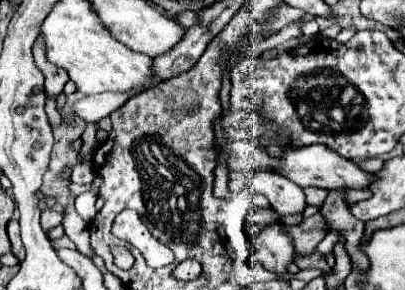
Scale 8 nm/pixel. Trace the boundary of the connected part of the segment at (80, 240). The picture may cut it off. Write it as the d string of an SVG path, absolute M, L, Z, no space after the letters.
M71 197L69 205L67 205L67 211L65 211L63 229L65 229L65 235L77 245L77 251L91 259L93 249L89 247L89 229L87 229L87 223L77 215L77 211L73 207L73 197Z

